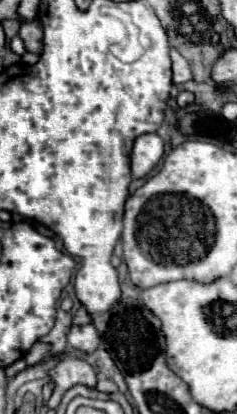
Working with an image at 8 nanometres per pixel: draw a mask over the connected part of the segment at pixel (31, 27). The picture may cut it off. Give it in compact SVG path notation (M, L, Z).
M39 20L23 22L19 36L25 42L25 50L27 52L33 52L33 54L41 52L41 48L43 48L43 28L41 28Z

